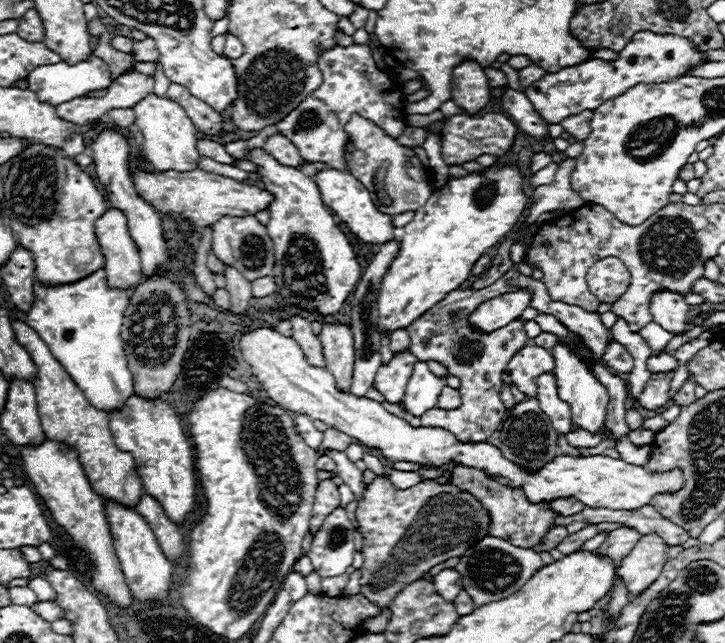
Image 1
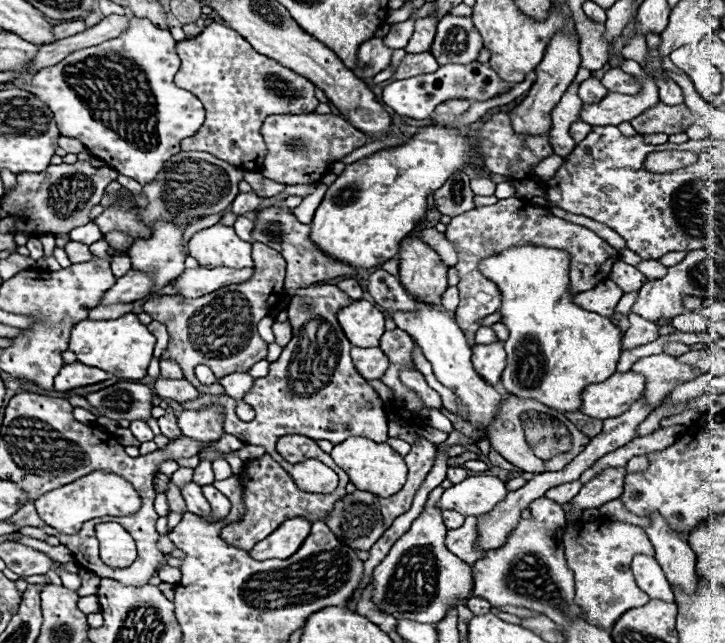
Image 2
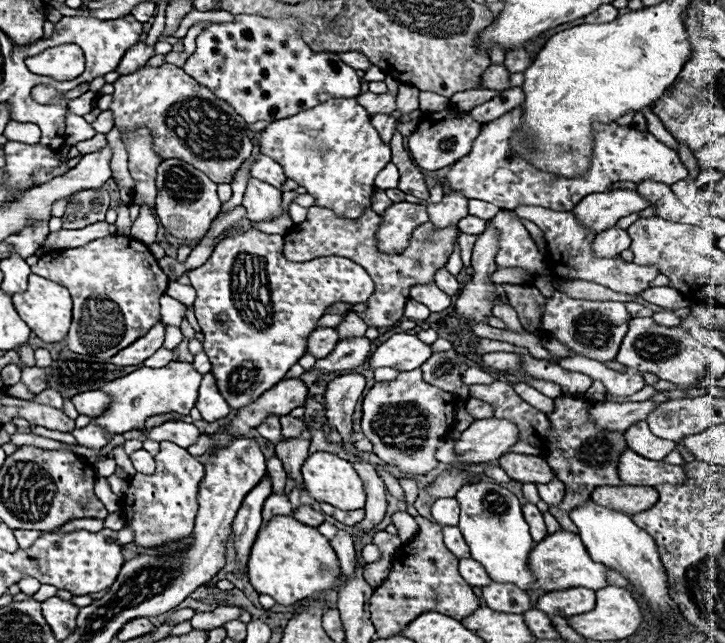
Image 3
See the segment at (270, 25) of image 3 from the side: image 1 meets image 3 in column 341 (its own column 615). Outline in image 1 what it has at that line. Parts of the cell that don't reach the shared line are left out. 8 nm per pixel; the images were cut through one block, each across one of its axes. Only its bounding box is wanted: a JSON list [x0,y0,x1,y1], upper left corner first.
[526,30,708,124]

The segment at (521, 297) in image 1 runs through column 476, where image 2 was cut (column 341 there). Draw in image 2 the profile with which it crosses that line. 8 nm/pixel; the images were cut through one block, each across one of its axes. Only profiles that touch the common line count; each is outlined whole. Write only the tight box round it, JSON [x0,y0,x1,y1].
[336,300,384,346]

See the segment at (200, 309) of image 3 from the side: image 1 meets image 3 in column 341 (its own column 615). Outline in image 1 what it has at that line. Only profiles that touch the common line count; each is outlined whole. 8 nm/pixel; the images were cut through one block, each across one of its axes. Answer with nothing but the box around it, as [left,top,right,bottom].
[588,256,630,304]

